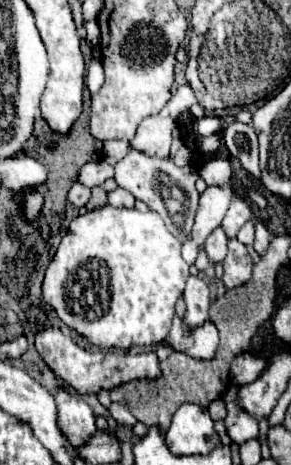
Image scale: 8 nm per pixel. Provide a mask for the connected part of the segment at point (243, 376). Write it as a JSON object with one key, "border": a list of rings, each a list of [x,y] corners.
{"border":[[[244,353],[244,355],[238,355],[232,363],[232,381],[234,385],[248,385],[252,381],[256,381],[260,377],[260,373],[264,371],[266,367],[266,361],[262,357],[256,357],[256,355],[250,355],[250,353]]]}

